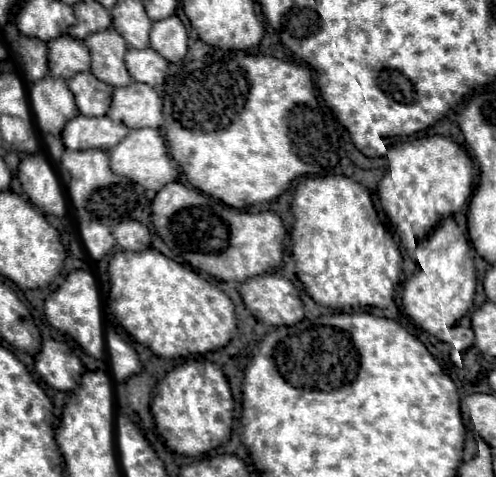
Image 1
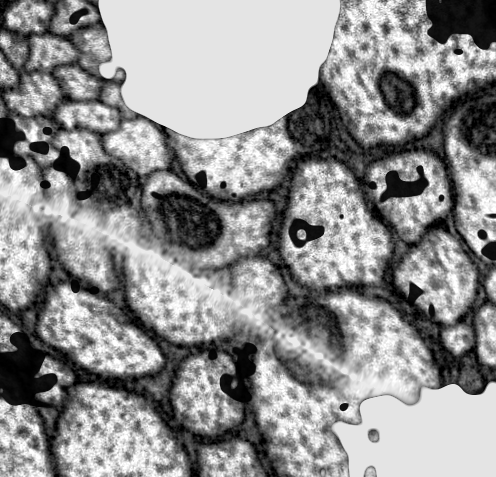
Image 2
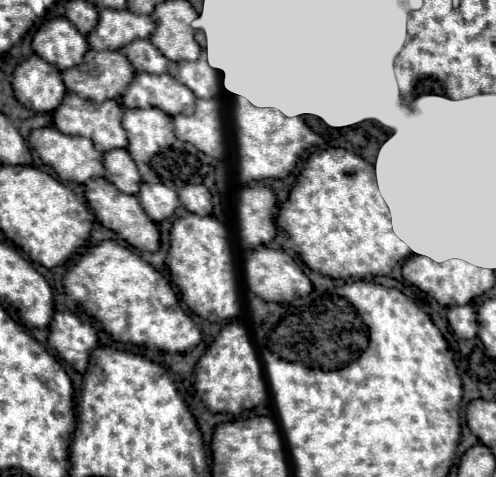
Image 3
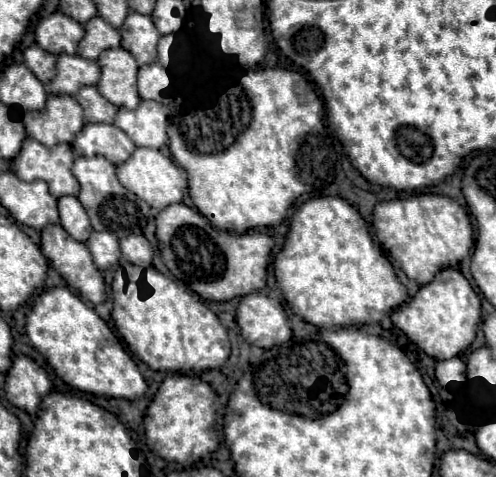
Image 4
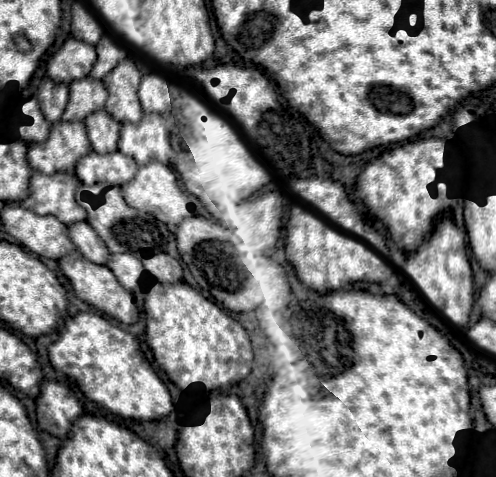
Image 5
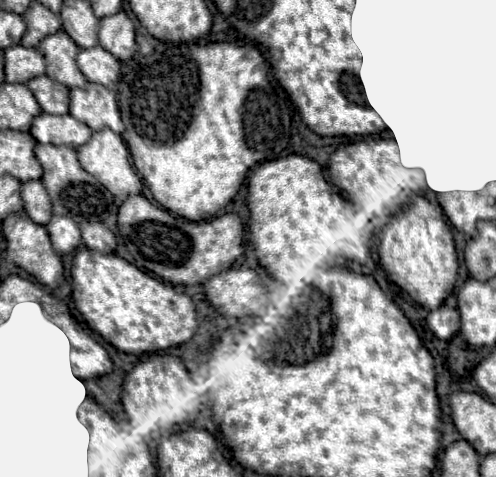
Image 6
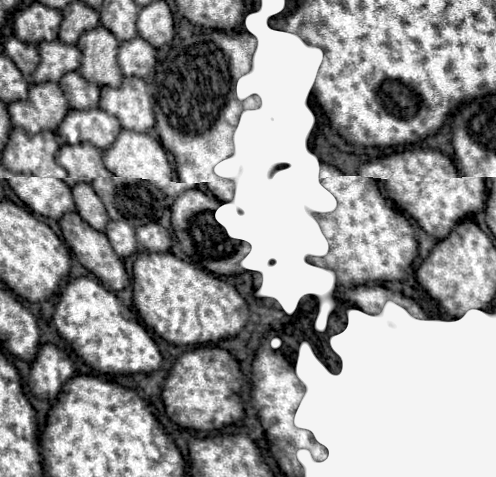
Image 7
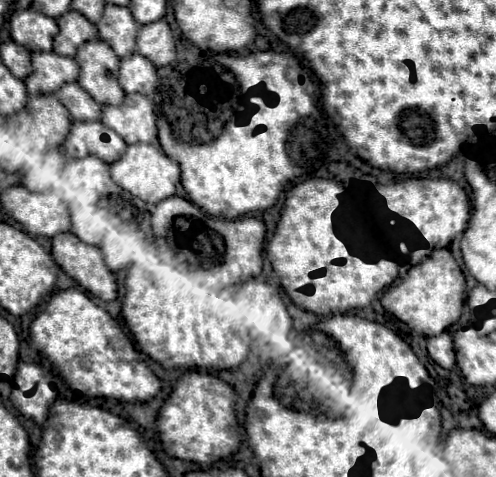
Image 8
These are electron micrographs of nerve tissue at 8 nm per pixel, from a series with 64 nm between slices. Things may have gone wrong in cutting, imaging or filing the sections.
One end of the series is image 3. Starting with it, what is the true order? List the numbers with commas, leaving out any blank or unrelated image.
3, 8, 4, 7, 2, 5, 6, 1

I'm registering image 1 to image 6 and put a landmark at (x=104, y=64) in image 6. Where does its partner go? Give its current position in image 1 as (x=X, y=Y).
(x=152, y=67)

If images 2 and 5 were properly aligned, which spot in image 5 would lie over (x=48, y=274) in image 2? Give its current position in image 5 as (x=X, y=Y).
(x=67, y=307)

